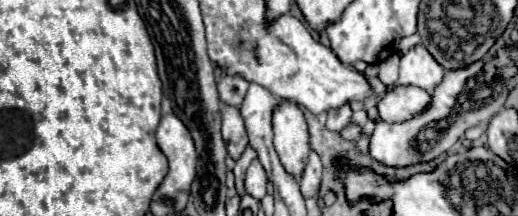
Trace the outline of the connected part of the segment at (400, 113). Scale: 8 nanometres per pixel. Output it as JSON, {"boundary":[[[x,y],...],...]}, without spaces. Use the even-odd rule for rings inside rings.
{"boundary":[[[396,86],[380,102],[378,114],[384,122],[404,122],[428,104],[430,94],[416,86]]]}

